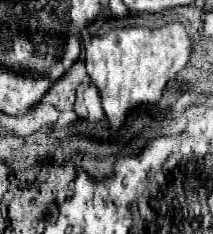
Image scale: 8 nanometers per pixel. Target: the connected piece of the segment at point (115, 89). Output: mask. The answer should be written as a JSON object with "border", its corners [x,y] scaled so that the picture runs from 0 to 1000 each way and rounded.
{"border":[[[789,103],[761,120],[545,120],[423,145],[404,205],[404,299],[432,359],[469,385],[488,479],[526,556],[582,530],[592,487],[648,444],[723,444],[751,427],[798,316],[845,308],[892,248],[901,162],[864,111]]]}

